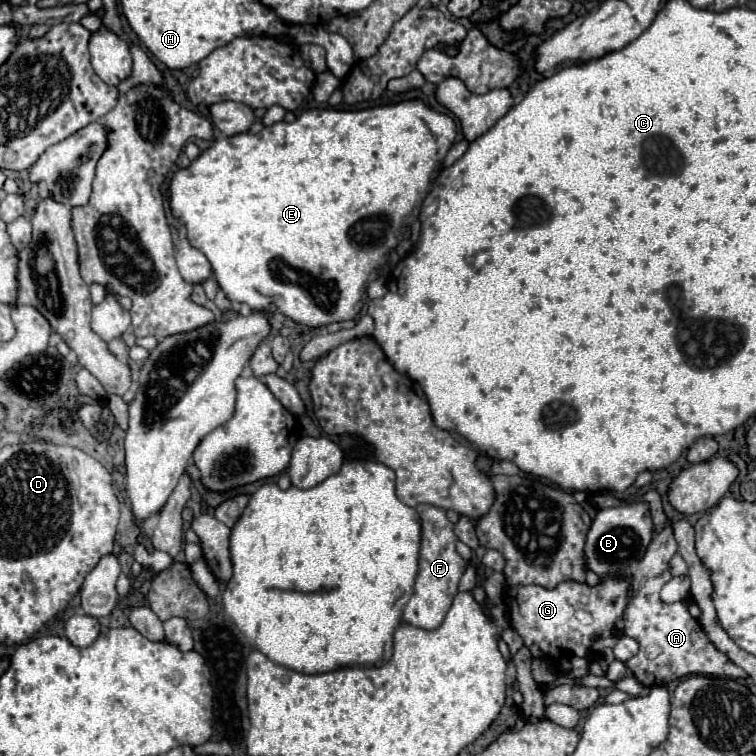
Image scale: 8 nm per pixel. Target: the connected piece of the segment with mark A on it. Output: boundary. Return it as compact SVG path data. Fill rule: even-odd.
M668 521L662 531L654 533L646 555L642 557L638 571L632 577L632 599L622 617L622 625L626 629L626 635L634 637L640 643L640 651L630 661L626 661L628 669L646 687L668 685L686 675L720 675L732 679L746 677L746 671L742 667L732 663L710 643L702 625L688 613L684 603L666 605L660 601L662 585L672 579L668 561L676 553L676 549L678 545L672 533L672 523Z

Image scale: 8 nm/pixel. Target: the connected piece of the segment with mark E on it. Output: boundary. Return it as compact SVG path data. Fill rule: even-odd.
M410 99L410 101L400 101L394 105L380 105L380 107L360 109L360 111L310 109L310 111L304 111L294 123L280 121L270 127L264 127L258 135L240 133L240 135L218 139L196 161L192 161L188 169L176 171L170 183L170 207L174 217L186 223L190 243L206 255L220 289L226 293L230 301L246 303L254 311L282 313L300 325L320 329L320 327L326 327L328 323L350 321L360 313L360 309L368 301L366 289L370 281L370 271L374 271L374 279L380 277L380 271L388 263L390 251L396 249L396 245L400 243L404 229L418 219L422 201L426 193L430 191L432 181L440 173L442 161L448 149L452 147L454 137L456 137L456 123L452 121L452 117L430 109L420 99Z

